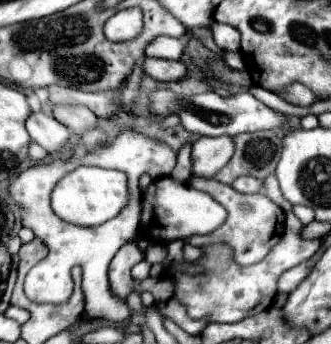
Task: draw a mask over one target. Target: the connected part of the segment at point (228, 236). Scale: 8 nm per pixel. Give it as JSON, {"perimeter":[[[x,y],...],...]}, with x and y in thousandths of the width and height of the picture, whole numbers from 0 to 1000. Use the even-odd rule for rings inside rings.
{"perimeter":[[[577,512],[565,523],[565,535],[577,547],[631,558],[692,616],[692,634],[680,640],[680,651],[668,663],[656,663],[650,674],[637,674],[625,686],[583,686],[577,698],[565,698],[577,715],[625,715],[625,709],[656,709],[656,703],[686,709],[686,715],[698,715],[704,756],[722,773],[758,773],[758,767],[789,762],[801,750],[801,738],[825,721],[825,709],[843,698],[849,669],[855,669],[855,645],[861,645],[861,622],[801,564],[728,564],[686,535],[668,535],[644,517],[601,517],[601,512]],[[758,721],[770,721],[770,727],[758,727]]]}

